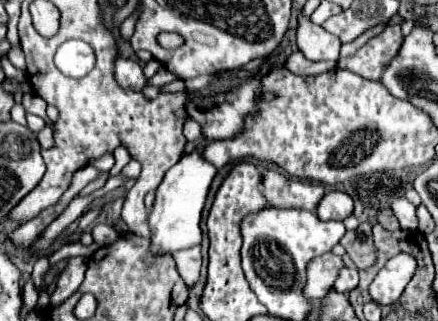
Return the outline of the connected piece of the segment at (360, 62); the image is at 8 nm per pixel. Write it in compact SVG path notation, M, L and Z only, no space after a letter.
M391 22L381 34L371 38L355 56L343 58L337 66L353 70L355 74L361 74L367 80L381 80L383 72L397 56L401 44L403 44L401 26L399 22Z

